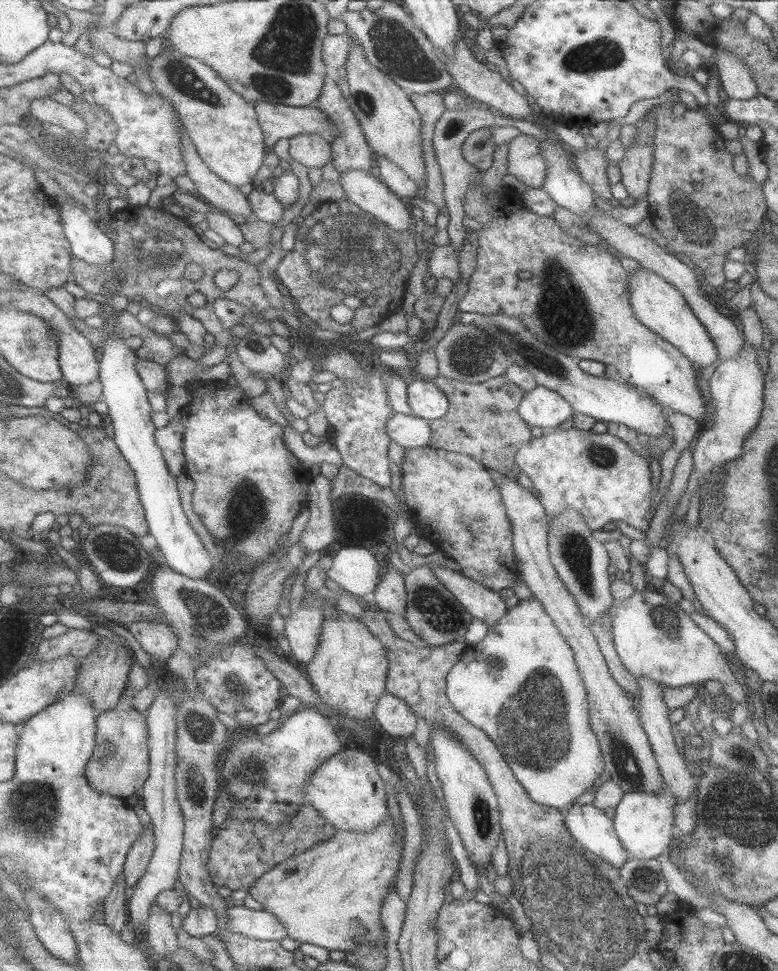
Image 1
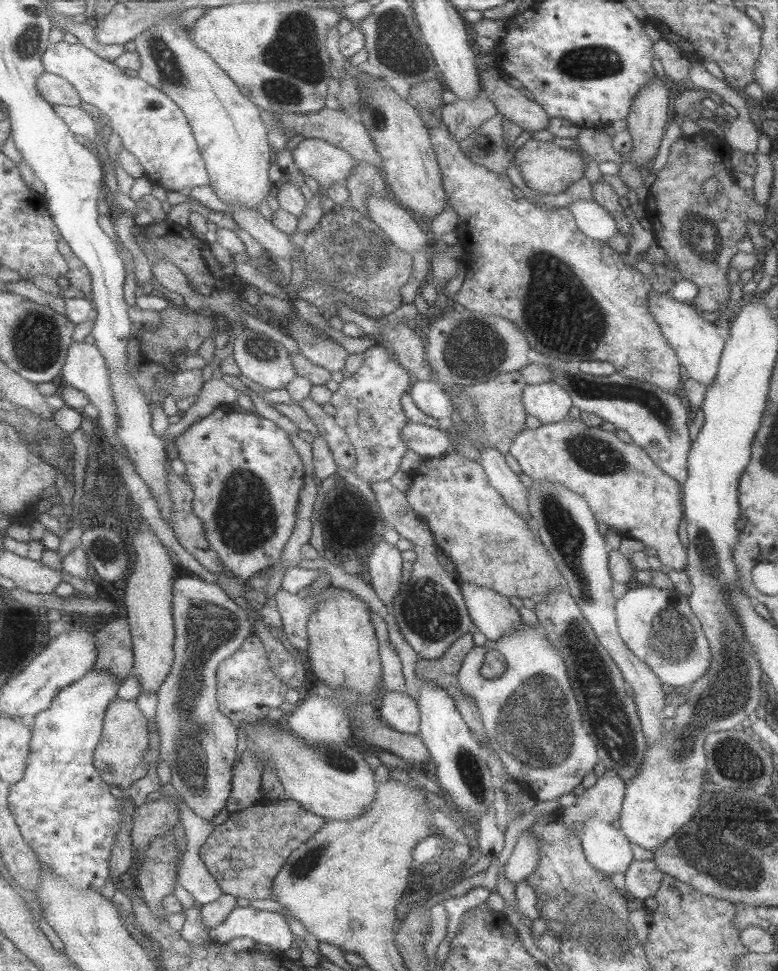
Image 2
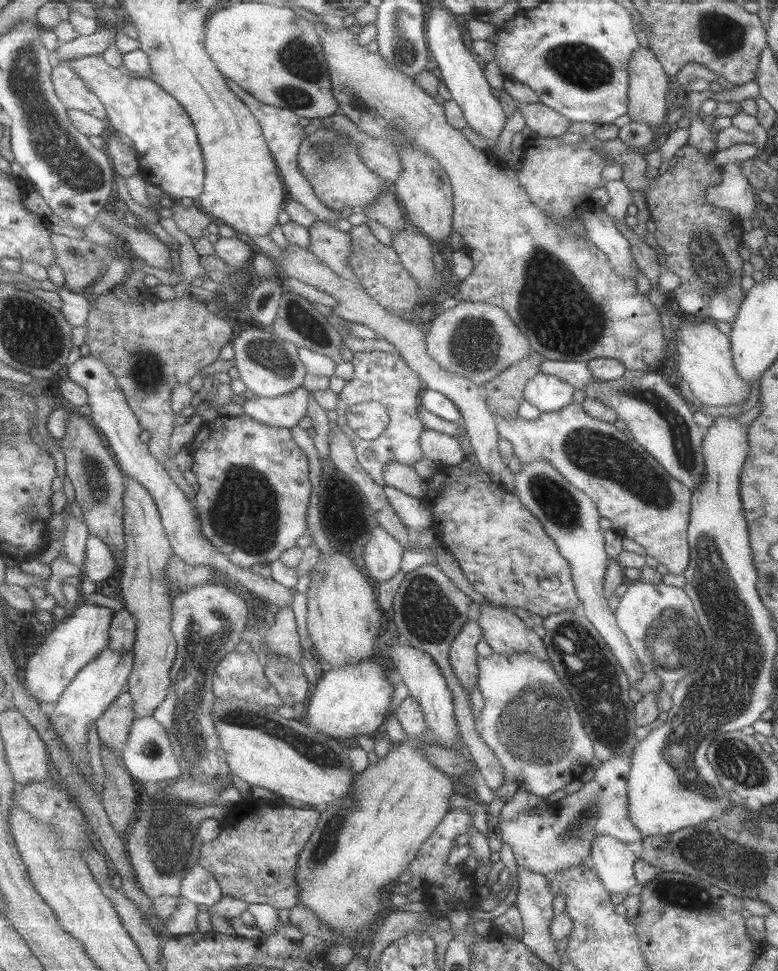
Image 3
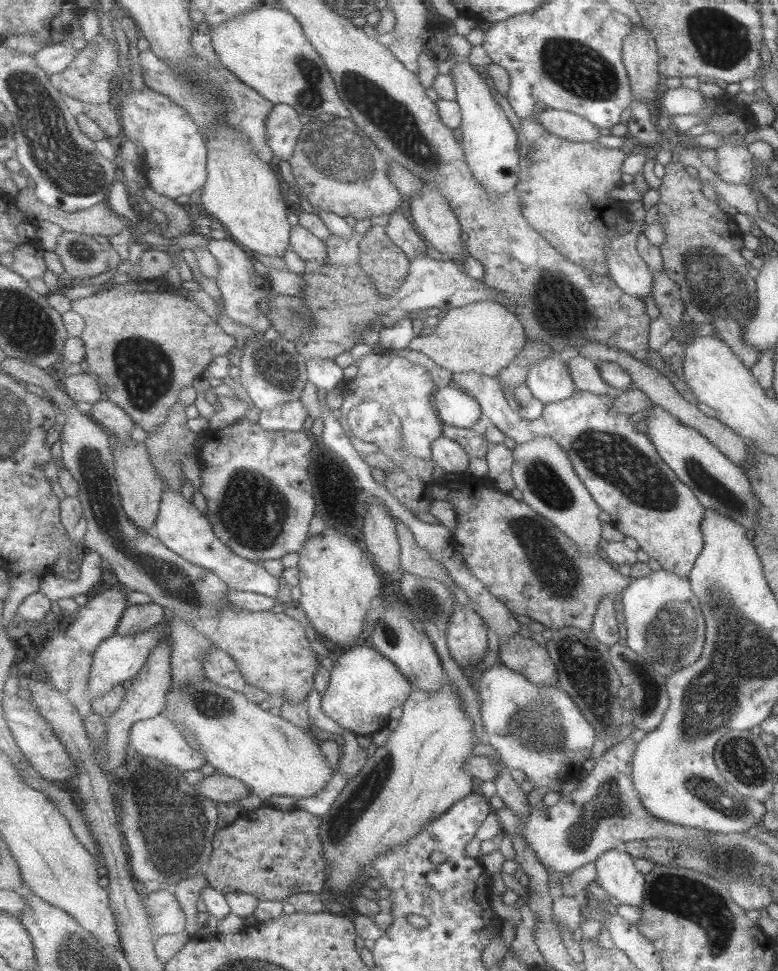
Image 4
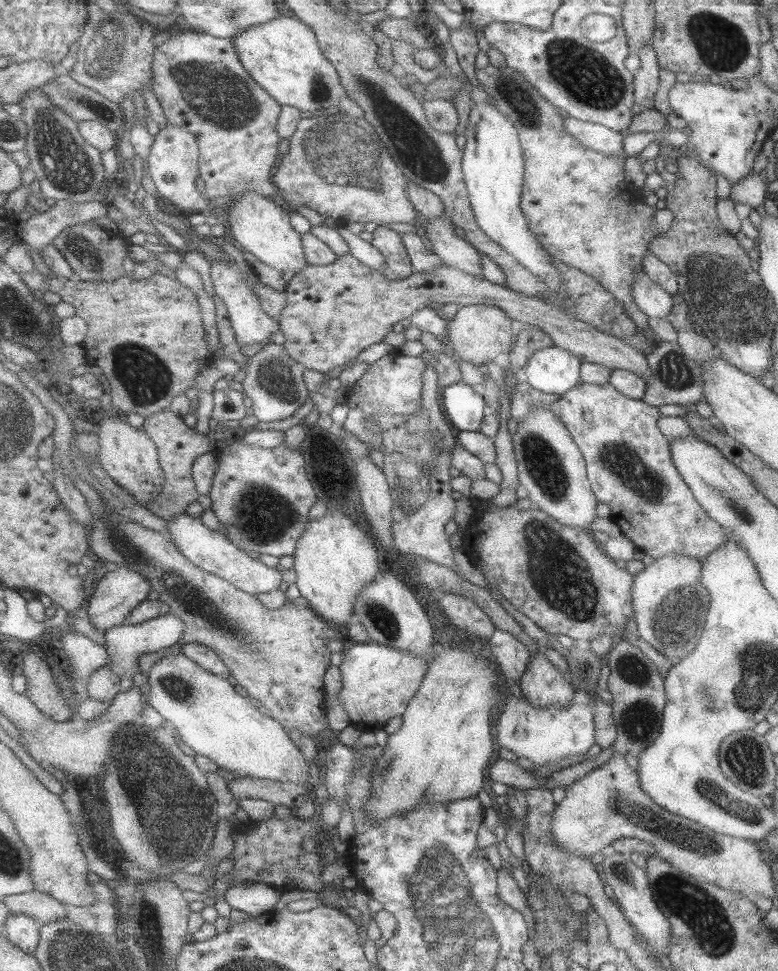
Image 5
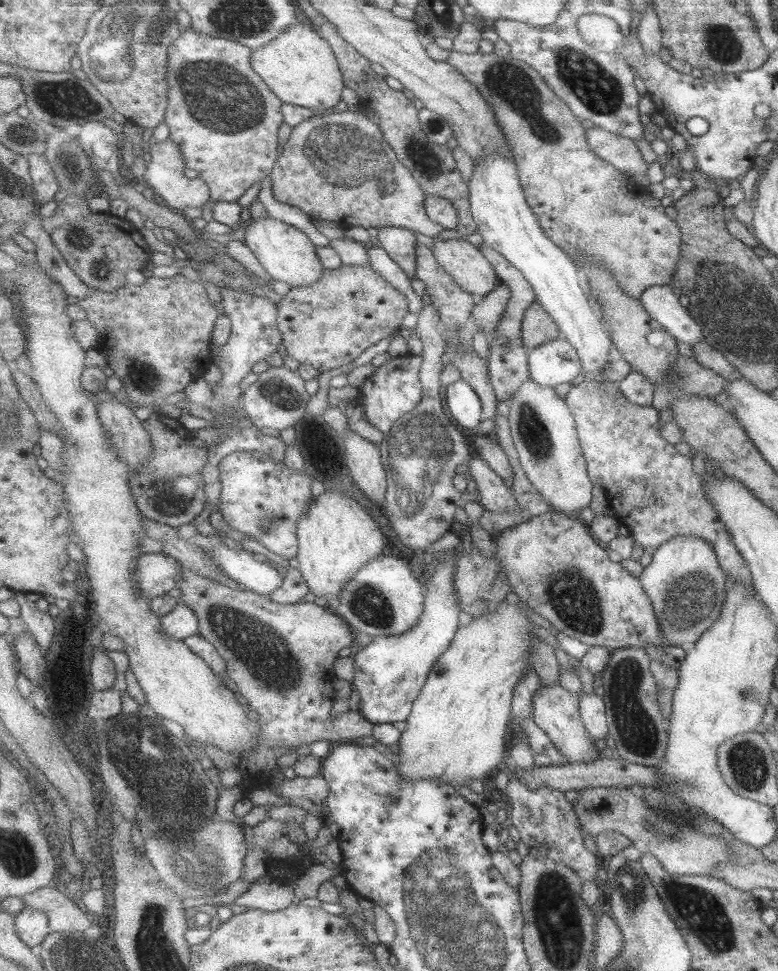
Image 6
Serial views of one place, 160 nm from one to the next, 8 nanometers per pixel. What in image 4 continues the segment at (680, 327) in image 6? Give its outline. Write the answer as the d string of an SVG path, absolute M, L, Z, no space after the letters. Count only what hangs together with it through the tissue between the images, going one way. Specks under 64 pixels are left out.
M639 232L615 235L605 246L609 277L631 296L643 299L650 294L653 276L636 249Z

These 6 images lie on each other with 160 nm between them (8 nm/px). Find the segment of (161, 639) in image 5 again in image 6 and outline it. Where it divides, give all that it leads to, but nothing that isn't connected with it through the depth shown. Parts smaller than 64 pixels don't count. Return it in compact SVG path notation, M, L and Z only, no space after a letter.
M182 603L169 615L161 617L163 633L173 640L185 640L194 635L200 635L199 619L197 613Z

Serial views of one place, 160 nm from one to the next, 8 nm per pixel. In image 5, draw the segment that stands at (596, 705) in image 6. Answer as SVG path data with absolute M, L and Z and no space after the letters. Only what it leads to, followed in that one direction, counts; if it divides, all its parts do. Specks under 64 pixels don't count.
M510 694L504 700L504 711L498 715L496 724L497 741L500 747L512 751L517 758L529 759L534 763L535 769L541 766L555 765L557 762L569 761L575 756L581 756L589 750L589 746L595 744L593 740L593 716L587 710L587 704L580 705L571 700L569 706L551 705L547 708L536 707L527 697L518 698Z

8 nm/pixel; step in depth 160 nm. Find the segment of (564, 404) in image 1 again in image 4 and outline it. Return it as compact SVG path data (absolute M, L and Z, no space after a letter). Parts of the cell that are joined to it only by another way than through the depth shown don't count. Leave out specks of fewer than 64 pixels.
M556 353L533 366L526 383L545 404L567 400L575 392L566 357Z

